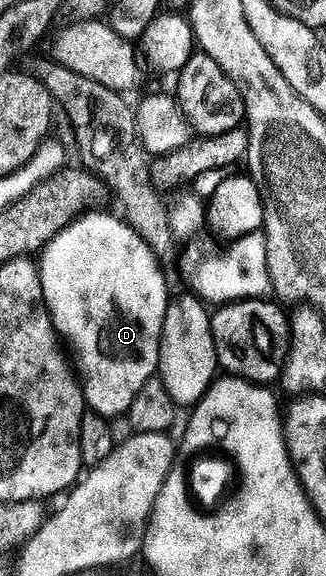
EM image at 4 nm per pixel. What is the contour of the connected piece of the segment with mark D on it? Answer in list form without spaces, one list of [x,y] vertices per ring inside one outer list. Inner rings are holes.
[[[87,212],[77,217],[71,225],[64,227],[48,243],[46,250],[42,251],[42,258],[43,262],[41,261],[39,266],[39,275],[43,281],[43,295],[47,301],[47,311],[51,313],[51,319],[60,339],[66,343],[69,350],[69,345],[71,345],[72,351],[70,350],[70,353],[73,355],[73,362],[77,367],[78,377],[81,379],[81,393],[86,405],[94,413],[100,414],[108,420],[115,420],[118,414],[126,415],[130,411],[133,400],[137,400],[137,392],[141,392],[141,388],[145,388],[145,384],[150,378],[156,377],[159,369],[159,353],[161,352],[161,340],[163,339],[163,317],[167,314],[168,303],[166,301],[155,303],[149,295],[139,294],[139,290],[151,290],[155,286],[155,281],[160,281],[161,271],[158,260],[146,243],[139,238],[137,232],[131,230],[122,218],[116,217],[111,212]]]

